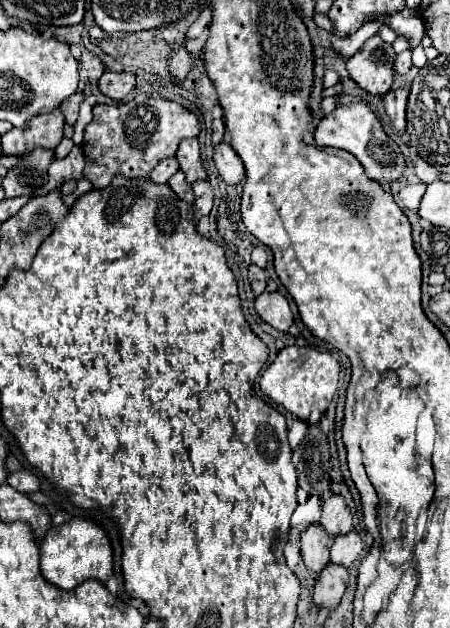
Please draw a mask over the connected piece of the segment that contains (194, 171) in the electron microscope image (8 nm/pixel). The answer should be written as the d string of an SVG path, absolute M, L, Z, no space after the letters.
M183 139L183 143L177 149L177 159L179 159L179 169L187 177L187 183L195 183L197 179L207 179L207 173L199 157L197 139Z

